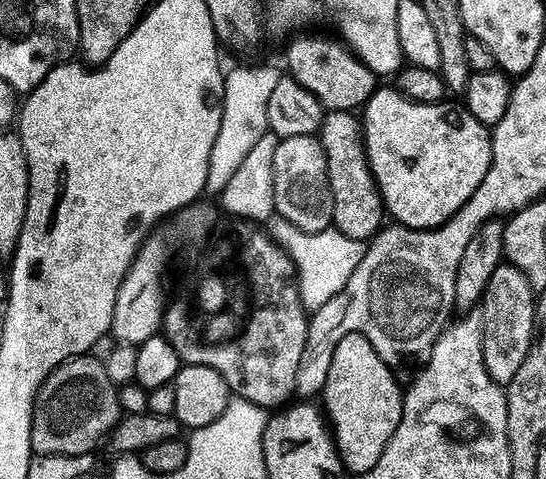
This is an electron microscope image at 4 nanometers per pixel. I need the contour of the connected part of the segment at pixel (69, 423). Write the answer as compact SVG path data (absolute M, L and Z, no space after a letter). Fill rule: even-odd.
M93 355L64 361L42 383L33 401L31 447L37 455L79 457L92 454L97 444L109 437L123 414L118 386L108 378L104 364Z

